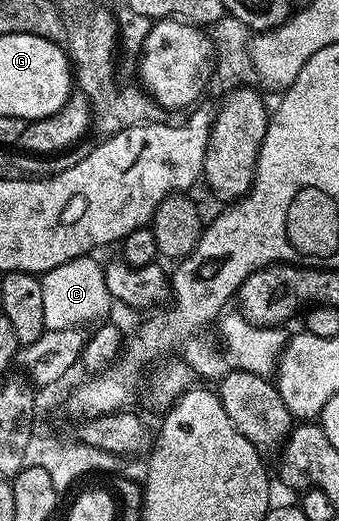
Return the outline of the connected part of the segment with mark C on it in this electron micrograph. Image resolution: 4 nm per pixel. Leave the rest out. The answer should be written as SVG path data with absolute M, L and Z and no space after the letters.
M95 256L69 260L39 278L41 297L45 307L45 324L48 330L69 328L72 324L98 323L107 314L113 299L105 282L104 263Z

